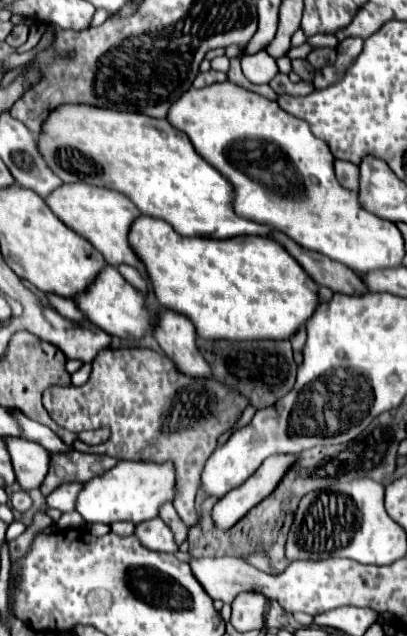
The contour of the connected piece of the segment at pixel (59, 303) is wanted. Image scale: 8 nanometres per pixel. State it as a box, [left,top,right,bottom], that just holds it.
[46,293,84,321]

